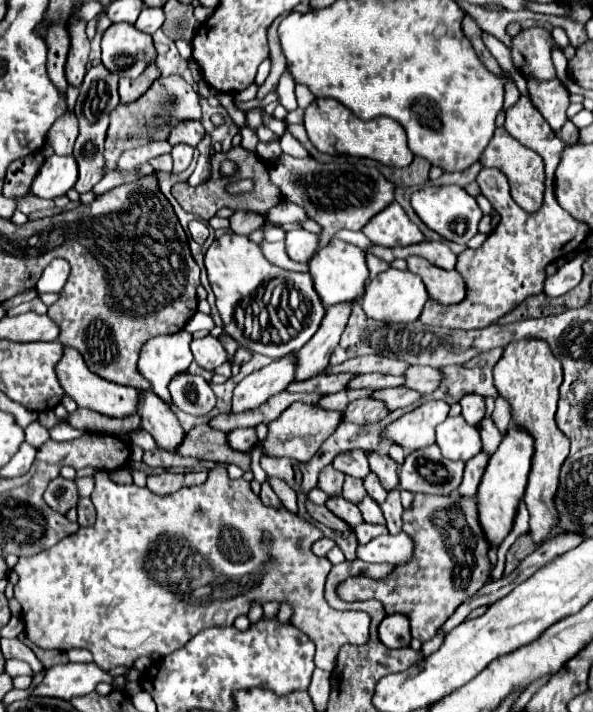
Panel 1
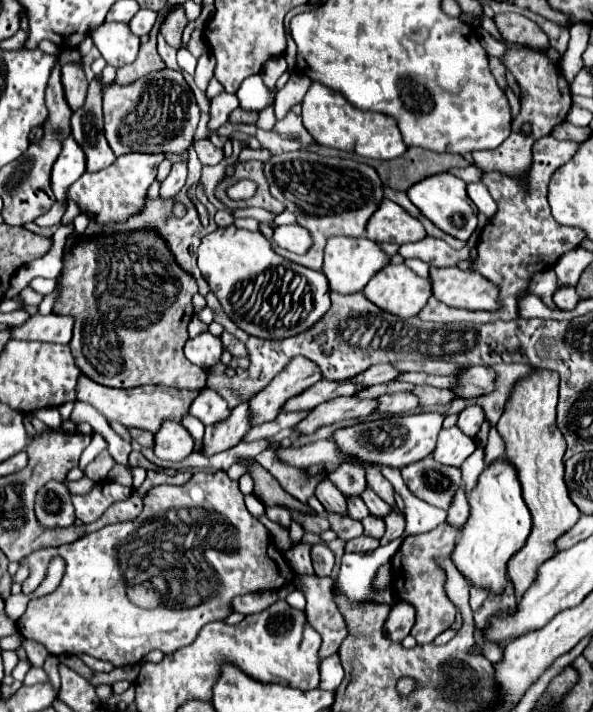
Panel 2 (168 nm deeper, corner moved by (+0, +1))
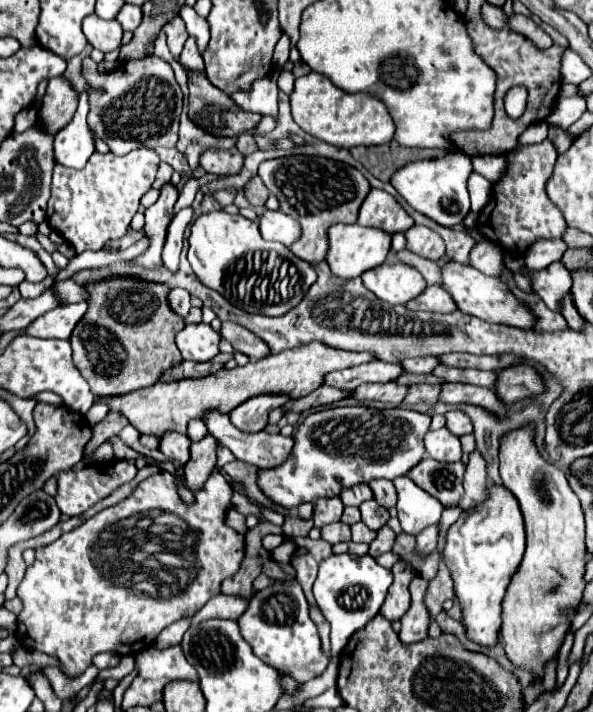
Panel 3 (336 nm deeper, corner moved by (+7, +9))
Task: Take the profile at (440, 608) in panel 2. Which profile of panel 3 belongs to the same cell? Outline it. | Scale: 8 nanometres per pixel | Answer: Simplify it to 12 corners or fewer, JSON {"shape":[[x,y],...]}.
{"shape":[[427,581],[411,583],[411,607],[401,617],[399,641],[427,637],[429,611],[423,603]]}

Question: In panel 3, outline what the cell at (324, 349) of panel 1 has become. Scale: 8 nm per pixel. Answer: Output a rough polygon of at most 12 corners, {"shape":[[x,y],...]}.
{"shape":[[257,395],[235,407],[229,419],[239,431],[265,429],[269,411],[287,395]]}

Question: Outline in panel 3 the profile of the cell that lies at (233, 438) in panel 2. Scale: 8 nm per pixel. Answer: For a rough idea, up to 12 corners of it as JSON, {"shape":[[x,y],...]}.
{"shape":[[215,437],[191,443],[185,483],[199,491],[215,469]]}

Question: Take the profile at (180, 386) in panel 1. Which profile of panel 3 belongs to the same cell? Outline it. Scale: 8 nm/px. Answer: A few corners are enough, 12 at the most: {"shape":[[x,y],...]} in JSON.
{"shape":[[207,415],[205,425],[235,459],[259,469],[287,459],[293,437],[265,430],[243,435],[227,415]]}

